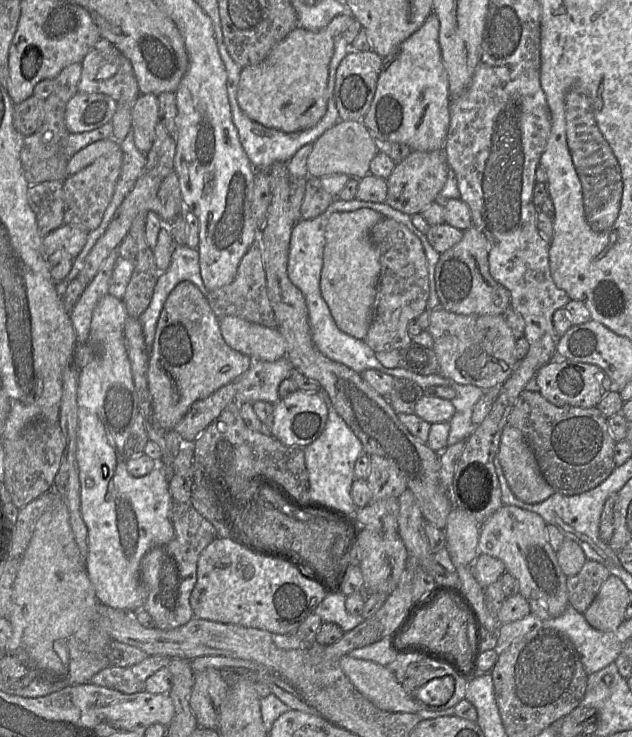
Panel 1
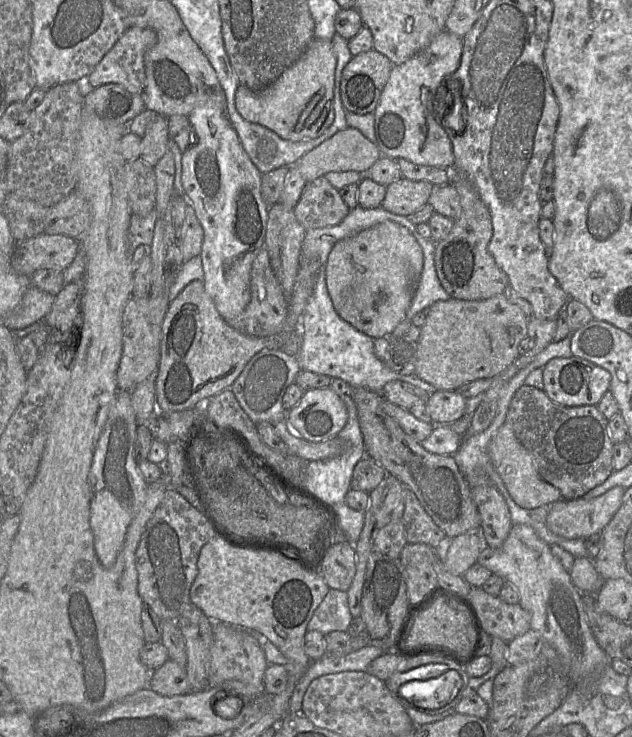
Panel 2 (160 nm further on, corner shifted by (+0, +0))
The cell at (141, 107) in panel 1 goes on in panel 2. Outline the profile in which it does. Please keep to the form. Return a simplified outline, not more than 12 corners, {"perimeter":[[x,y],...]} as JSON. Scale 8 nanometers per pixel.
{"perimeter":[[156,115],[140,142],[154,167],[169,149],[167,118]]}

